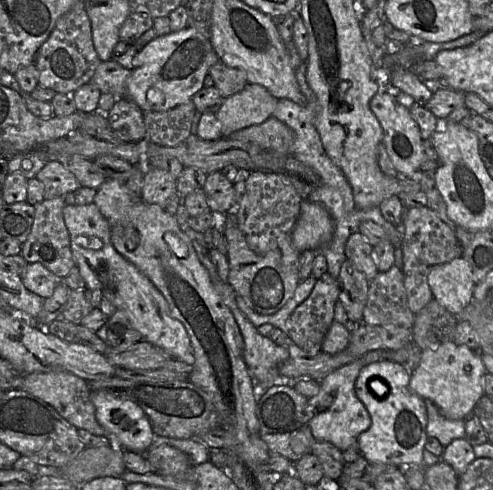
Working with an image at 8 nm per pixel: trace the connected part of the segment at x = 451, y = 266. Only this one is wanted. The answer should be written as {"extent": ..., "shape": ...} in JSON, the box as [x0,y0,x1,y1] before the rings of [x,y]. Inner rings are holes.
{"extent":[428,256,477,315],"shape":[[[463,256],[432,266],[428,284],[433,298],[452,315],[460,314],[474,300],[477,285],[472,268]]]}

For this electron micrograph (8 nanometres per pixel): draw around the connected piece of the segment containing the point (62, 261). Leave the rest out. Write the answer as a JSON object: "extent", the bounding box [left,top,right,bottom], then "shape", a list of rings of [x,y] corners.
{"extent":[20,197,76,280],"shape":[[[55,197],[44,199],[34,206],[32,228],[25,242],[21,244],[20,253],[28,263],[41,263],[60,280],[76,266],[70,247],[69,232],[63,217],[63,209],[66,205],[63,197]]]}

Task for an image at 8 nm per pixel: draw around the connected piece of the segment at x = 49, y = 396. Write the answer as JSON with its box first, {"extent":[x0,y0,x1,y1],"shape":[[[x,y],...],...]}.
{"extent":[22,370,108,436],"shape":[[[61,370],[34,372],[23,375],[22,390],[51,405],[64,419],[77,429],[84,429],[97,436],[108,436],[96,419],[95,407],[91,401],[92,390],[86,380]]]}

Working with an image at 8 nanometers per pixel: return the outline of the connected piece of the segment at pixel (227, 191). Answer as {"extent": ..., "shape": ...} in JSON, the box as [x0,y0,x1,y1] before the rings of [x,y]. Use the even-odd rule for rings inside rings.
{"extent":[203,171,234,214],"shape":[[[220,171],[207,175],[203,187],[209,210],[214,214],[227,214],[234,206],[233,183]]]}

